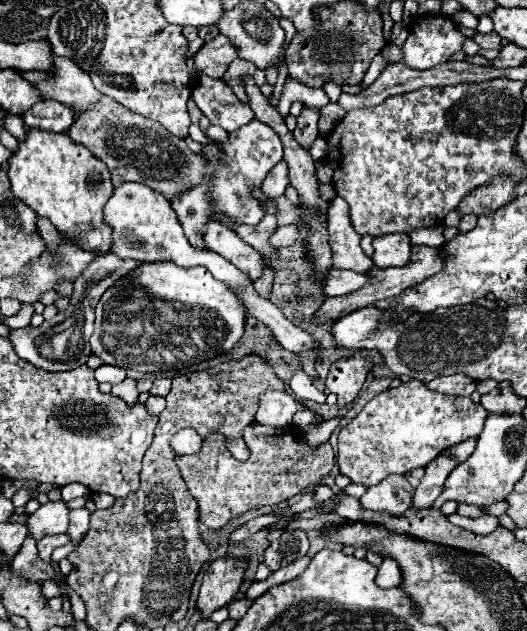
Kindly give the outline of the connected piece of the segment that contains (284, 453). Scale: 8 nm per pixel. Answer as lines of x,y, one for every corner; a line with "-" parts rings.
251,421
243,429
243,439
251,451
247,461
237,461
227,449
225,435
219,431
211,431
201,451
185,457
177,457
181,475
191,491
191,495
199,503
199,519
209,529
221,529
227,525
231,517
237,517
251,507
277,505
289,501
291,497
309,491
319,485
319,481
333,469
335,455
327,443
319,447
311,447
295,427
269,427
257,421

